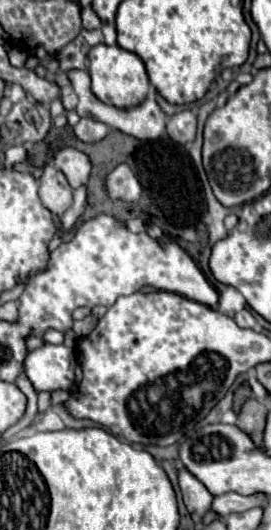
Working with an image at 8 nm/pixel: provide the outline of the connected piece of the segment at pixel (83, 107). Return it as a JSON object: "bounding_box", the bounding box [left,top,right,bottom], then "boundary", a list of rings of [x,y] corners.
{"bounding_box":[67,71,167,139],"boundary":[[[69,71],[67,73],[77,97],[79,97],[79,103],[77,103],[77,113],[79,117],[91,117],[95,121],[101,121],[113,129],[119,129],[135,139],[159,139],[165,131],[165,125],[167,125],[167,115],[161,111],[161,107],[155,103],[155,99],[149,95],[145,101],[141,101],[137,107],[127,107],[127,109],[119,109],[119,107],[113,107],[113,105],[107,105],[107,103],[101,103],[93,91],[91,91],[91,79],[89,79],[89,73],[87,71]]]}

